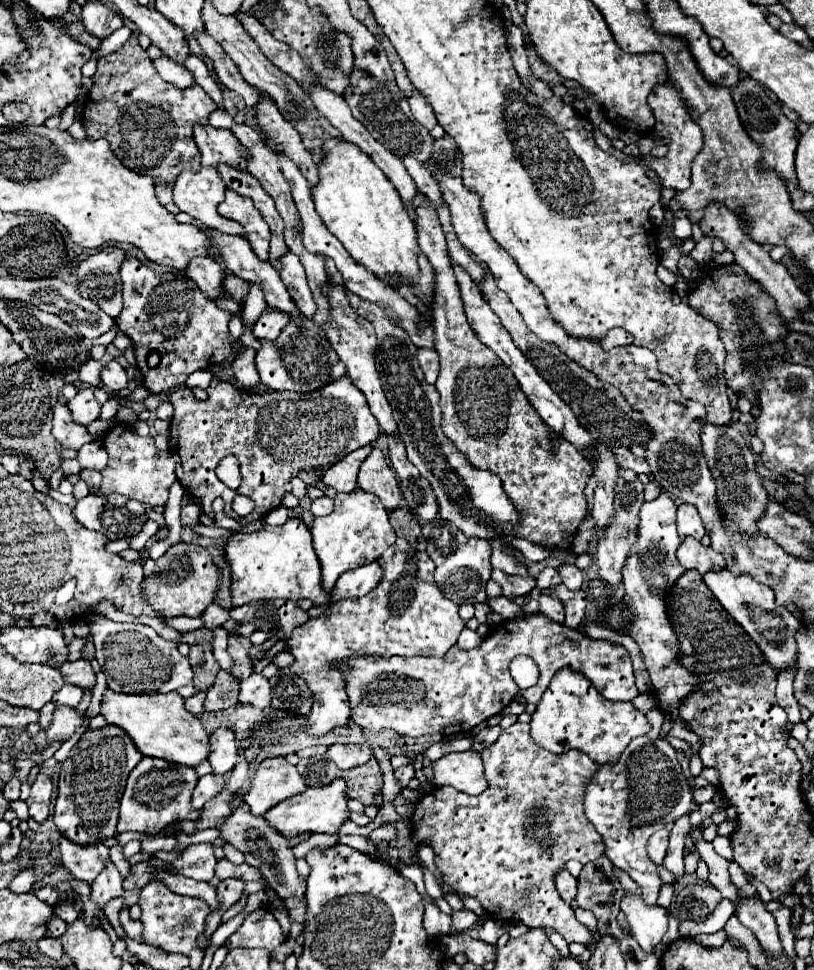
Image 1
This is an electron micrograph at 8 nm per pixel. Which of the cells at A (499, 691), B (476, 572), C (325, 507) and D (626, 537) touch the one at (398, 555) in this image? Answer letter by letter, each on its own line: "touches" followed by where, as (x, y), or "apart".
A: touches (379, 656)
B: touches (434, 568)
C: apart
D: apart

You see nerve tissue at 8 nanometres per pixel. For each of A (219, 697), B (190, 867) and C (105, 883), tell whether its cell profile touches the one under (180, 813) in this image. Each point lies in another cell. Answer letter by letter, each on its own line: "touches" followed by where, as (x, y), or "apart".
A: apart
B: apart
C: apart

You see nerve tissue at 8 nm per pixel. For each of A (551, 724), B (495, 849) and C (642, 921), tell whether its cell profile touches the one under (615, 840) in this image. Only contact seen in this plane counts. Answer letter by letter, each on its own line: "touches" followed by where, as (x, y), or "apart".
A: touches (623, 751)
B: touches (587, 817)
C: touches (645, 901)

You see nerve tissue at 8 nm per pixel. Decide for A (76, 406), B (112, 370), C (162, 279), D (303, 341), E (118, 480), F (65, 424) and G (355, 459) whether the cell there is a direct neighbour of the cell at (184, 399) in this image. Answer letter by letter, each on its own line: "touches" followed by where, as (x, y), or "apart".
A: apart
B: apart
C: touches (175, 387)
D: touches (310, 390)
E: touches (174, 464)
F: apart
G: touches (342, 458)

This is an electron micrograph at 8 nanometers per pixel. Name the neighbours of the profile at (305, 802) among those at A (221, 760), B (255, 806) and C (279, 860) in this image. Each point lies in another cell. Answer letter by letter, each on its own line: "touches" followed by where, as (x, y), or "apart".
A: apart
B: touches (284, 801)
C: touches (273, 829)

